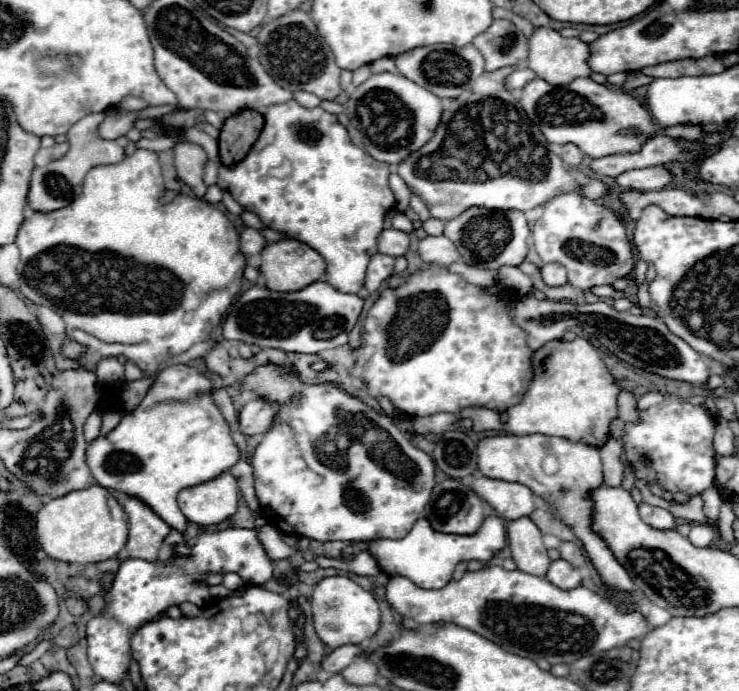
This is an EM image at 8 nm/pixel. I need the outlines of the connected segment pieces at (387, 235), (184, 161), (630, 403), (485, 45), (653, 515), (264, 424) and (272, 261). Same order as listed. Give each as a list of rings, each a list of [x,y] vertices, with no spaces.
[[[395,228],[381,232],[381,238],[379,238],[379,252],[381,254],[397,258],[397,256],[405,256],[407,250],[409,250],[409,234],[407,232],[401,232]]]
[[[177,142],[173,148],[175,154],[175,170],[177,178],[185,182],[195,196],[205,196],[205,182],[203,182],[203,166],[207,162],[207,154],[201,146],[191,142]]]
[[[625,388],[619,394],[619,418],[627,424],[627,422],[639,422],[641,410],[635,404],[635,396]]]
[[[507,18],[493,20],[485,32],[473,38],[473,46],[483,54],[485,70],[519,66],[529,52],[529,40]]]
[[[641,502],[639,504],[639,516],[653,528],[659,528],[659,530],[669,530],[669,528],[675,528],[675,518],[671,512],[667,512],[665,508],[659,508],[659,506],[651,506],[647,502]]]
[[[251,398],[239,412],[239,430],[245,436],[263,434],[269,430],[275,416],[275,408],[259,398]]]
[[[283,238],[283,240],[267,244],[261,250],[259,272],[265,278],[265,288],[275,290],[275,292],[295,292],[295,290],[301,290],[301,288],[321,280],[321,276],[325,272],[325,260],[305,242]]]

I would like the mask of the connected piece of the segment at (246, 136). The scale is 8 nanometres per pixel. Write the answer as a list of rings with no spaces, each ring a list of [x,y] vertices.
[[[249,108],[227,118],[219,136],[221,162],[231,166],[241,158],[245,158],[253,142],[259,138],[263,124],[265,124],[265,118],[257,110],[249,110]]]

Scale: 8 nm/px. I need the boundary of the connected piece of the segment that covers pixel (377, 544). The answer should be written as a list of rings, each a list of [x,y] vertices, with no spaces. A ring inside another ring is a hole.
[[[487,516],[483,526],[475,534],[445,534],[433,530],[427,518],[419,518],[409,534],[401,540],[373,540],[369,542],[369,554],[377,560],[381,572],[387,576],[403,576],[421,588],[443,588],[453,580],[455,566],[459,562],[479,560],[489,562],[495,552],[503,550],[507,540],[507,522],[497,516]]]

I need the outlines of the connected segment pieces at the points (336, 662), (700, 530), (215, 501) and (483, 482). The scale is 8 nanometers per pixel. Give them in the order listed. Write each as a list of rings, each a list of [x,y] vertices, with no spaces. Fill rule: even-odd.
[[[355,644],[341,646],[341,648],[333,650],[333,652],[323,660],[321,668],[323,668],[325,672],[337,674],[337,672],[341,672],[345,666],[349,666],[349,664],[351,664],[357,656],[361,656],[361,654],[363,654],[363,650],[361,650],[359,646],[355,646]]]
[[[719,516],[714,522],[709,524],[693,524],[691,532],[689,532],[689,542],[695,546],[709,546],[713,540],[720,536],[718,531],[717,522]]]
[[[223,472],[209,482],[183,488],[177,496],[177,502],[187,520],[199,526],[219,524],[235,514],[239,486],[231,472]]]
[[[475,476],[471,488],[505,520],[517,520],[535,510],[535,496],[527,486]]]

